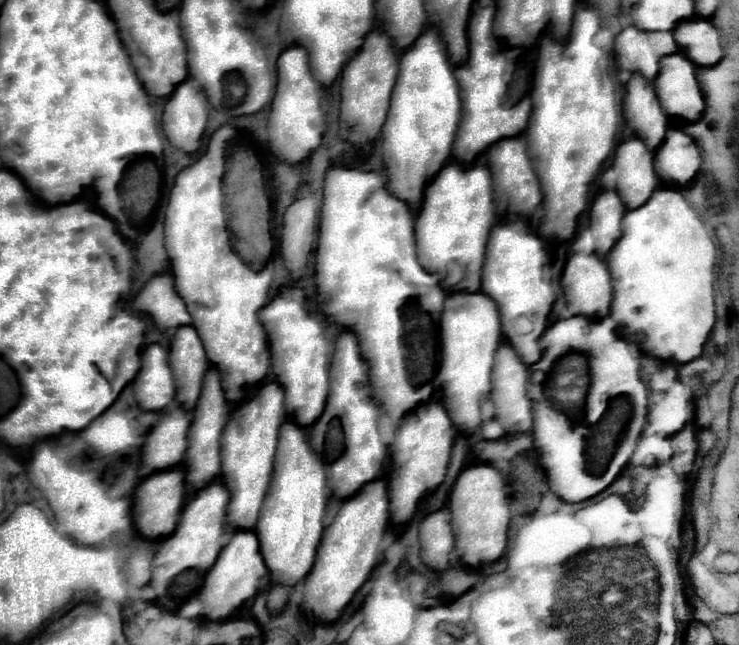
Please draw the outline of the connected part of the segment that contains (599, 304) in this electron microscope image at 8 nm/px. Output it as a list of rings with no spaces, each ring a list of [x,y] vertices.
[[[573,254],[565,266],[561,284],[563,284],[567,308],[573,316],[583,314],[587,318],[599,320],[609,314],[609,306],[611,306],[609,272],[607,272],[607,264],[603,260],[599,260],[595,254]]]

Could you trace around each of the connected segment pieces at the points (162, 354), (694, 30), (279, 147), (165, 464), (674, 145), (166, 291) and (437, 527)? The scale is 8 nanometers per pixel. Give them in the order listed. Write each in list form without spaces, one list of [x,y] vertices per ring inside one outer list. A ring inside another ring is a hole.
[[[151,344],[145,348],[139,374],[133,380],[133,394],[145,412],[161,412],[171,406],[175,396],[173,376],[167,364],[167,350],[159,344]],[[157,358],[157,360],[155,360]]]
[[[703,18],[683,20],[673,30],[673,38],[677,42],[679,52],[687,54],[687,58],[691,58],[691,62],[695,62],[697,66],[709,68],[723,58],[719,32],[709,20]]]
[[[301,46],[287,48],[279,60],[279,82],[269,112],[269,148],[283,164],[299,164],[307,160],[323,136],[321,86],[313,80],[307,64],[307,52]]]
[[[177,408],[165,414],[159,424],[147,434],[143,444],[141,462],[149,470],[171,470],[183,462],[187,448],[187,430],[191,414]]]
[[[669,128],[663,144],[655,150],[655,174],[669,186],[691,186],[699,172],[699,150],[681,130]]]
[[[171,274],[153,276],[137,294],[133,310],[149,314],[159,332],[191,324],[191,316],[187,314],[183,300],[175,294]]]
[[[449,510],[429,514],[419,524],[419,544],[421,560],[433,572],[443,572],[451,568],[449,554],[453,548],[453,532],[449,524]]]

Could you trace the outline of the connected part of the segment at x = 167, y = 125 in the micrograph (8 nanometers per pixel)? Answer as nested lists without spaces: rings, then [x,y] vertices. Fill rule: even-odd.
[[[185,80],[175,88],[171,98],[165,100],[163,132],[175,148],[195,154],[201,146],[207,118],[209,112],[205,96],[193,80]]]

